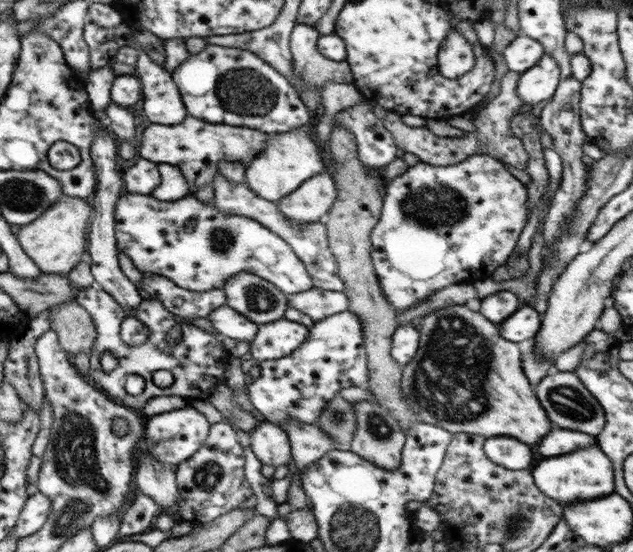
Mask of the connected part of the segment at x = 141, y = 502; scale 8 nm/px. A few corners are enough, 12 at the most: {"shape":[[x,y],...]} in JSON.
{"shape":[[138,489],[119,534],[144,533],[162,508]]}

